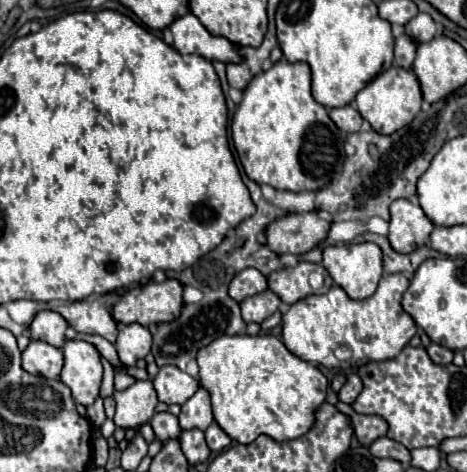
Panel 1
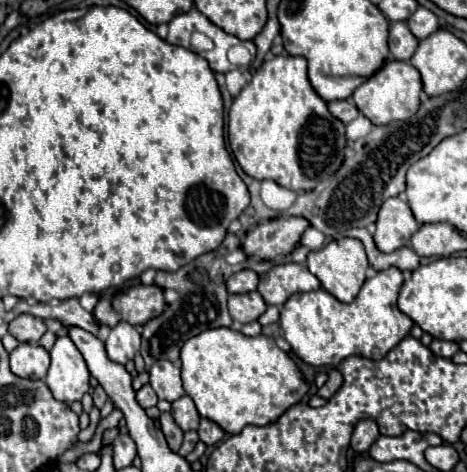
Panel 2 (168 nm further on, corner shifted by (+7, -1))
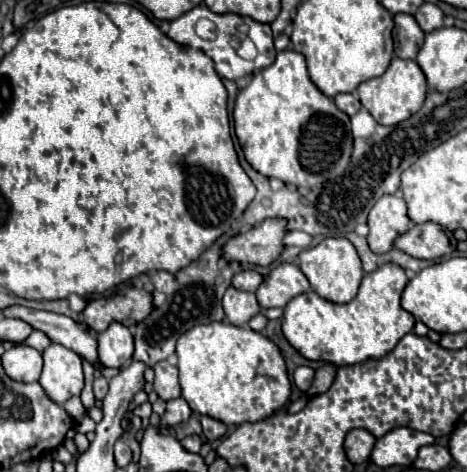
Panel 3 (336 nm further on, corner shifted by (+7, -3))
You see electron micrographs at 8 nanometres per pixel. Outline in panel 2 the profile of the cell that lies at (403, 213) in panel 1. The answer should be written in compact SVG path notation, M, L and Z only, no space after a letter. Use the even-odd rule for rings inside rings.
M390 197L382 203L374 233L374 243L382 253L392 253L404 247L416 231L418 223L404 199Z

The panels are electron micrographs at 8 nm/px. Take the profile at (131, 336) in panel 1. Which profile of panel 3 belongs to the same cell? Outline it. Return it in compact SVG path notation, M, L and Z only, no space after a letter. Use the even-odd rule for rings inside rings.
M112 323L98 335L98 355L104 367L122 367L124 361L132 359L134 337L122 323Z

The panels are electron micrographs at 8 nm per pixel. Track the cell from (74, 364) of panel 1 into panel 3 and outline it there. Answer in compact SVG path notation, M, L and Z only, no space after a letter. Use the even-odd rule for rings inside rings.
M52 343L42 353L42 357L44 357L44 369L40 385L44 387L46 395L58 405L64 405L70 397L80 395L84 387L80 355L58 343Z

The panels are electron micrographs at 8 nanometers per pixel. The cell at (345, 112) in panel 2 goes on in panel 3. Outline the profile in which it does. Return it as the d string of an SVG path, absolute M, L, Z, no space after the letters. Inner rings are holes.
M340 93L340 95L334 97L334 103L336 103L336 107L338 107L340 111L344 111L348 117L356 115L358 109L362 107L360 101L358 101L358 97L356 97L356 93Z

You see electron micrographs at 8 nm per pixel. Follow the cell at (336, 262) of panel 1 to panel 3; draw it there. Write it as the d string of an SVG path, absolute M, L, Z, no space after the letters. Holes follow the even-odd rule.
M328 237L324 239L320 245L316 245L314 249L304 249L298 255L298 265L302 269L302 273L308 277L312 289L332 301L332 303L348 303L356 297L360 281L364 277L364 269L362 269L362 261L356 253L356 247L344 239L344 237Z

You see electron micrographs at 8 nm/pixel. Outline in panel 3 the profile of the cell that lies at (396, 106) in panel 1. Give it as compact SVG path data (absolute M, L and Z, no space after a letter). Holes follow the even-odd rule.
M400 57L392 59L392 63L384 75L368 79L368 81L360 83L360 87L358 87L360 103L368 109L368 113L380 125L396 125L400 121L406 121L410 115L418 113L426 99L426 91L428 91L426 77L424 77L422 69L416 65L416 61L400 59Z

